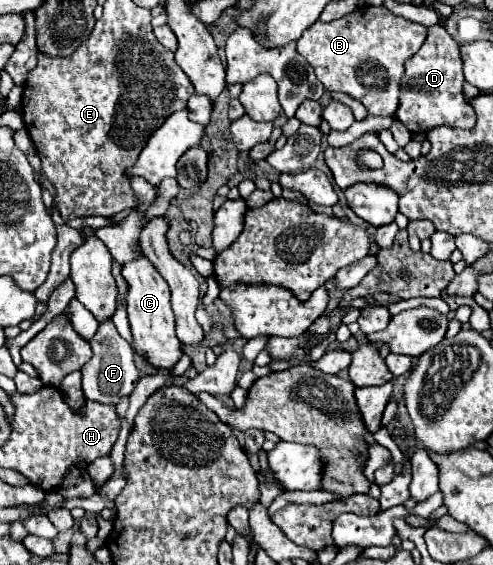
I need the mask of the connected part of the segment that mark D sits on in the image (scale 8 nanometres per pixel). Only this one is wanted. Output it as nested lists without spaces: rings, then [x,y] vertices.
[[[442,25],[428,29],[428,37],[420,51],[406,61],[404,89],[400,97],[400,107],[396,119],[400,119],[408,131],[426,133],[438,125],[448,125],[456,129],[474,129],[476,113],[472,105],[464,99],[462,91],[462,59],[458,43],[446,33]]]

